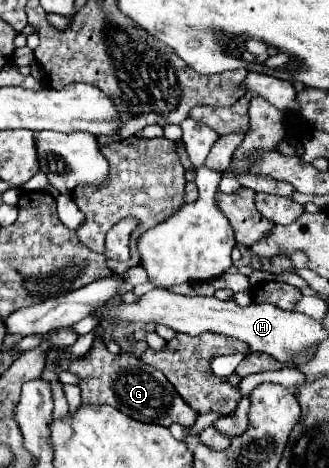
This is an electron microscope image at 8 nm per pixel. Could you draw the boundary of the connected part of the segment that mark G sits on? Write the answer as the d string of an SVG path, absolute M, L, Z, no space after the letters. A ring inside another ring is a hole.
M95 339L93 351L81 361L57 359L57 365L81 377L81 395L85 405L111 405L131 419L137 419L141 423L155 423L163 427L169 427L171 423L193 425L199 417L199 413L193 411L181 399L181 395L171 387L171 383L161 371L141 363L137 357L129 353L121 353L121 355L109 353L99 339Z

